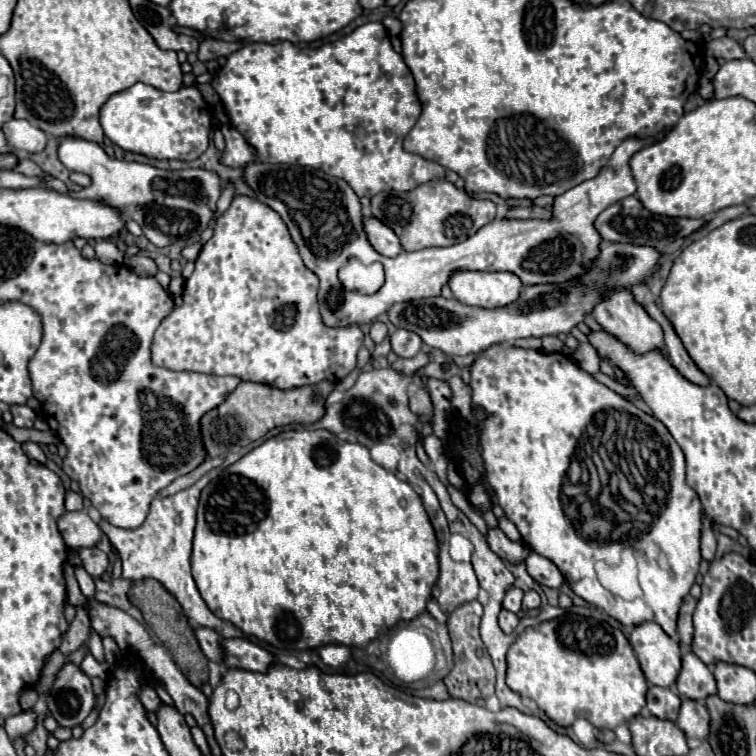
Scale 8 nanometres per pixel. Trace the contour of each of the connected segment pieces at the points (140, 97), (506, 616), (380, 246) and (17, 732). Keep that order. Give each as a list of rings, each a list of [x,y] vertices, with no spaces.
[[[138,82],[136,86],[114,94],[100,110],[104,134],[116,146],[158,160],[196,160],[208,148],[210,122],[208,104],[196,86],[184,86],[178,92],[168,94]]]
[[[502,610],[500,616],[498,616],[498,622],[500,622],[500,628],[506,632],[506,634],[512,634],[514,628],[518,626],[518,616],[508,612],[508,610]]]
[[[364,216],[362,224],[364,224],[366,238],[376,252],[380,252],[382,256],[398,256],[402,252],[398,236],[386,224],[382,224],[378,218]]]
[[[22,710],[20,714],[12,716],[5,721],[5,730],[11,741],[24,738],[26,734],[30,734],[36,728],[38,722],[38,714],[32,710]]]

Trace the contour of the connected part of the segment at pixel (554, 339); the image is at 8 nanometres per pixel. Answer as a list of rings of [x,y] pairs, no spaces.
[[[545,336],[541,338],[542,348],[547,352],[561,352],[564,343],[557,336]]]

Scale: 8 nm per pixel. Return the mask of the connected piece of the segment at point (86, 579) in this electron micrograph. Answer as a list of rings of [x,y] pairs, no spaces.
[[[76,568],[74,572],[76,572],[76,580],[78,580],[78,584],[80,584],[82,594],[84,594],[88,600],[92,600],[92,598],[94,598],[94,580],[92,580],[92,576],[90,576],[84,568]]]

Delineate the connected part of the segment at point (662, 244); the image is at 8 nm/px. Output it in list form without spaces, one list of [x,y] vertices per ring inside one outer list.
[[[628,196],[612,206],[608,206],[604,212],[594,222],[594,228],[602,236],[602,240],[610,242],[632,242],[632,244],[644,244],[644,246],[654,246],[658,250],[666,250],[672,242],[688,238],[696,230],[700,230],[708,220],[704,218],[668,218],[668,216],[658,216],[648,212],[642,202],[636,196]]]

